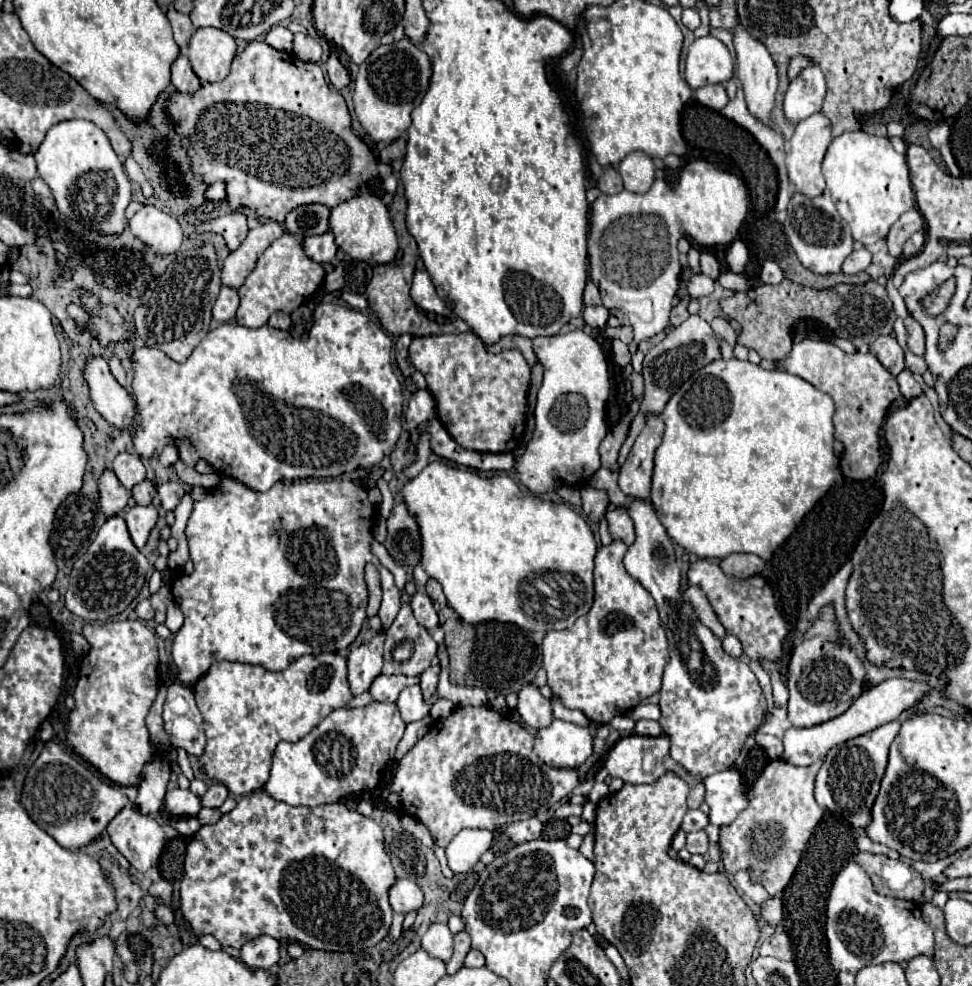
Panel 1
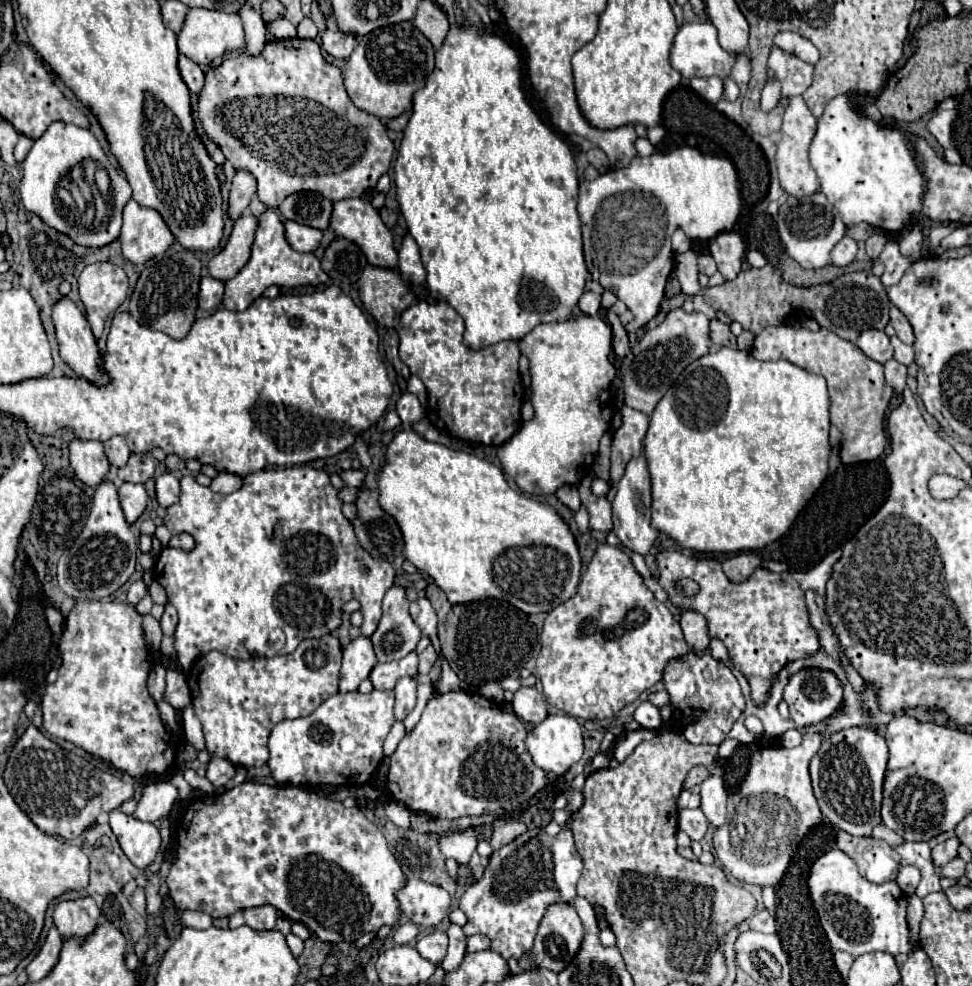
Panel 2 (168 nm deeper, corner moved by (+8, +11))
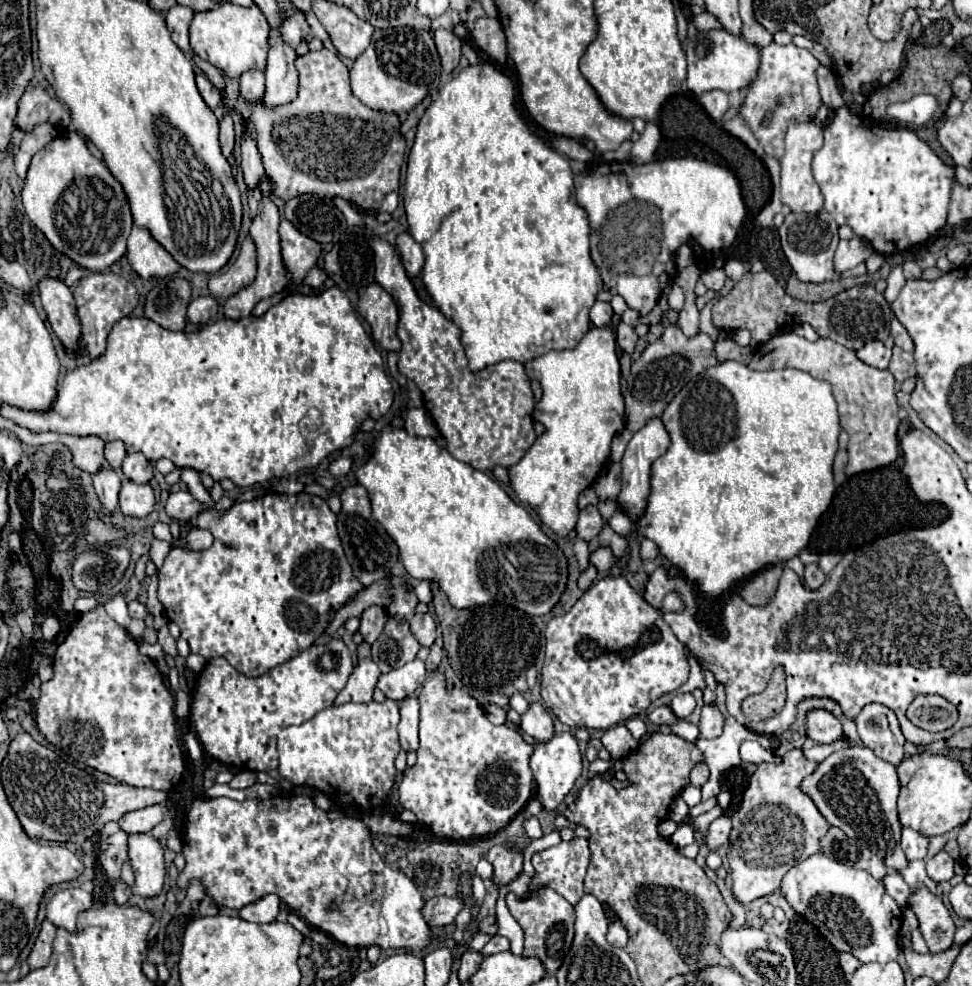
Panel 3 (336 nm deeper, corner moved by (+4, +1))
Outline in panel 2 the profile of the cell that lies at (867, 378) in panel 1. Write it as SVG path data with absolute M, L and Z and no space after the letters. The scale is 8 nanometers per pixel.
M799 325L765 327L753 341L751 355L761 361L787 359L793 365L823 375L831 395L831 425L843 433L841 461L845 465L873 461L883 455L887 445L885 411L891 401L893 389L885 383L883 365L869 359L857 345L837 337L829 329L809 331Z

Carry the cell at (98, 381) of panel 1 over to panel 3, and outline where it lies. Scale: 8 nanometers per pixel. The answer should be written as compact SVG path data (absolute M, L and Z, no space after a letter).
M43 279L39 293L51 329L55 331L67 353L77 355L81 351L81 325L77 319L71 289L65 283L57 283L57 279Z

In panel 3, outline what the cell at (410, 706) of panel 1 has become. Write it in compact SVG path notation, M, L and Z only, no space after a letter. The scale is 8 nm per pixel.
M417 695L405 697L401 701L401 721L399 721L399 739L401 749L415 751L419 745L417 739L417 725L419 725L419 699Z

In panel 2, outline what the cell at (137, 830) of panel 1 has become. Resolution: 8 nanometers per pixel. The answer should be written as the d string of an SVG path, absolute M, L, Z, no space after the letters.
M115 809L111 811L111 829L133 865L145 869L155 861L161 847L161 835L153 823L143 823L133 815Z

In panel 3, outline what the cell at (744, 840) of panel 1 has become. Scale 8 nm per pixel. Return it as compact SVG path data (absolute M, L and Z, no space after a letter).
M791 749L781 763L759 763L751 783L743 795L739 811L731 817L733 831L729 835L729 867L733 877L733 895L739 903L771 895L781 889L781 881L789 869L821 851L819 839L827 833L829 823L817 811L813 799L801 791L801 783L817 769L801 749Z

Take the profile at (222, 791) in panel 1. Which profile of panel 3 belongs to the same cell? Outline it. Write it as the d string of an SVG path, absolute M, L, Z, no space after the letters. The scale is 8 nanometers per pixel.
M243 771L243 773L237 773L237 775L231 779L229 787L231 787L231 789L247 789L247 787L251 787L253 783L255 783L255 775L249 773L249 771Z

